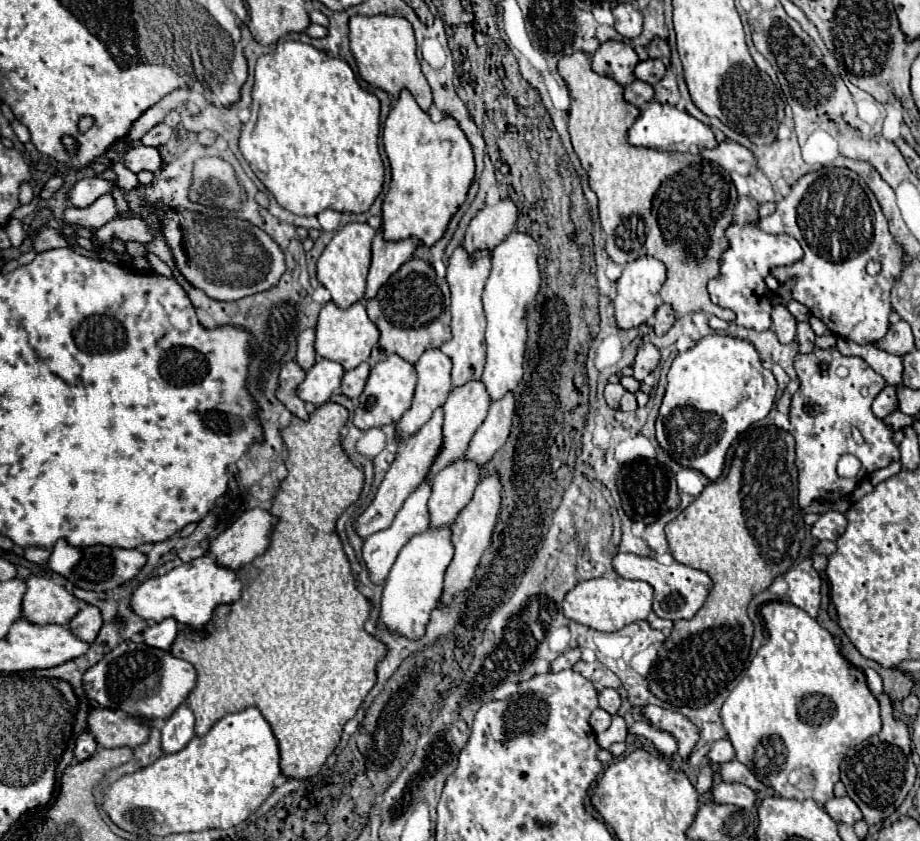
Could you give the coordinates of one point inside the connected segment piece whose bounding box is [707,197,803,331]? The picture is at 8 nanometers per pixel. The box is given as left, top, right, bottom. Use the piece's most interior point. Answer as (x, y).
(752, 253)

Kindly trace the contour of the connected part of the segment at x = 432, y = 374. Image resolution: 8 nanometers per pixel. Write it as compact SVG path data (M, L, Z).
M427 349L421 359L415 363L415 369L419 373L419 381L417 381L417 389L415 389L415 397L413 397L413 405L411 409L397 421L397 431L403 439L407 439L407 435L413 435L423 423L427 423L427 419L433 415L435 407L441 407L451 391L451 359L441 351L441 349Z

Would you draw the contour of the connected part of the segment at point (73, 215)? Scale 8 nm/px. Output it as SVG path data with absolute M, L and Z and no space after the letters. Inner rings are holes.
M111 193L101 195L89 207L83 207L83 209L69 207L65 209L65 215L63 215L67 223L77 225L77 227L87 227L91 231L103 227L115 217L117 217L117 207L115 207L115 197Z

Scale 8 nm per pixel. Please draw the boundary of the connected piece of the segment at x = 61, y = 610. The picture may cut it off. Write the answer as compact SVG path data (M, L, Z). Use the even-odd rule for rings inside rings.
M39 575L27 579L27 593L23 597L25 619L33 623L67 625L79 609L81 601L55 581Z

